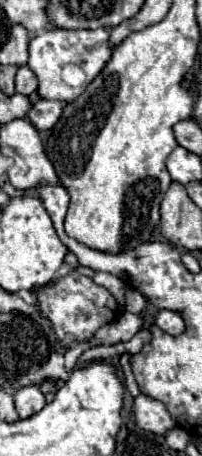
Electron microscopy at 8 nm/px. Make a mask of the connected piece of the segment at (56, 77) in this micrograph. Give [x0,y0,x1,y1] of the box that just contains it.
[28,27,114,103]

